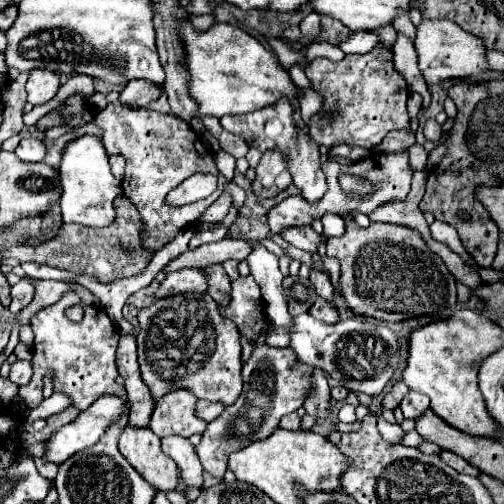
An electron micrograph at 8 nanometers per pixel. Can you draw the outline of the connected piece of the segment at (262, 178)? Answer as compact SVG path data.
M265 152L253 180L253 192L265 200L283 192L291 184L291 174L285 166L285 156L281 152Z

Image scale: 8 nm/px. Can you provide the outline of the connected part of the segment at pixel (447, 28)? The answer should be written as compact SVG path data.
M423 20L417 28L415 50L419 58L419 72L423 74L427 84L437 84L455 78L465 80L489 70L485 44L463 28L457 28L457 24L453 24L451 20Z

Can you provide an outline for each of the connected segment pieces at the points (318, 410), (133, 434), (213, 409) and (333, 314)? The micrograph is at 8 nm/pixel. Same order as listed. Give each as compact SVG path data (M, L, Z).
M317 368L313 372L313 392L307 396L305 400L305 410L309 416L313 416L315 420L323 420L329 414L329 402L331 402L331 394L329 394L329 384L325 374Z
M127 424L127 428L123 428L121 436L119 436L119 450L121 454L129 460L129 464L157 490L161 492L171 492L177 488L179 484L179 468L177 464L165 456L161 452L161 440L149 430L149 428L133 428L131 424Z
M199 400L197 402L197 416L201 416L201 420L205 420L205 422L211 422L213 418L217 418L221 414L223 408L225 408L223 404L211 404L211 402Z
M318 298L315 304L311 306L309 314L321 322L327 322L327 324L333 324L339 320L339 312L337 312L337 306L334 302L326 301L322 298Z

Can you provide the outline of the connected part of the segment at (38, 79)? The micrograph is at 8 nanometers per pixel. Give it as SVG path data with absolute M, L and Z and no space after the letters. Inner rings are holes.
M33 70L27 80L27 102L33 106L49 102L59 90L59 76L51 70Z

